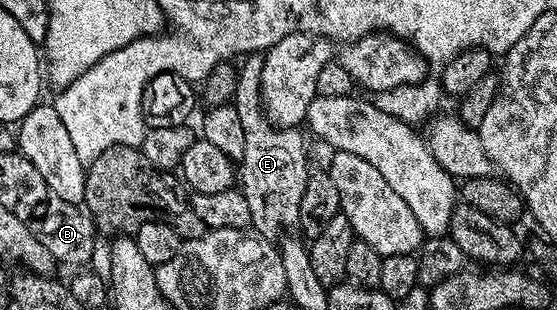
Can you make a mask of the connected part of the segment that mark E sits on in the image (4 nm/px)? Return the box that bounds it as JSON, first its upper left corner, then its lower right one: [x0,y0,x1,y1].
[231,53,311,240]

